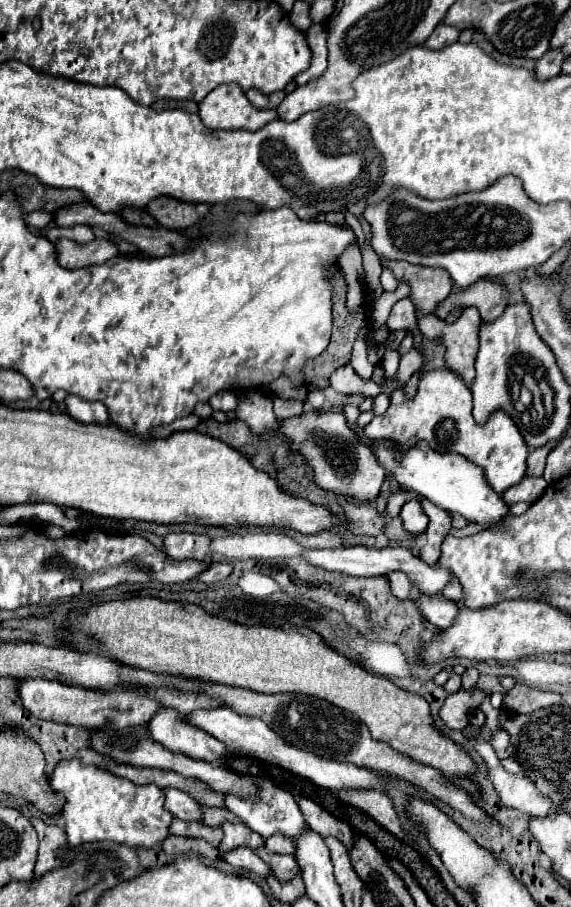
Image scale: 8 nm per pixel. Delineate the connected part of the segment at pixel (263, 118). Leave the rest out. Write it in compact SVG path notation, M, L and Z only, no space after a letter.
M220 85L198 103L198 117L208 129L248 129L258 131L266 123L280 119L274 109L256 111L240 87Z

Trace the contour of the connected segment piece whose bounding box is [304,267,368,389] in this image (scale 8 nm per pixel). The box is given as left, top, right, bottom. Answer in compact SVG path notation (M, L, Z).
M338 267L332 269L332 271L336 273L336 291L334 291L334 307L332 307L332 311L334 311L332 341L330 341L330 347L328 347L328 349L318 357L318 359L312 359L312 361L308 363L308 367L304 369L304 377L308 379L308 385L312 385L312 387L320 387L320 389L324 389L324 387L330 385L330 375L332 375L338 367L348 365L350 355L352 355L352 345L354 345L358 333L364 331L366 311L368 311L368 309L364 309L366 305L362 305L362 309L356 311L356 313L348 313L348 311L346 311L346 305L344 305L344 303L346 303L346 291L348 291L348 287L346 287L344 275L342 275L342 271L340 271Z

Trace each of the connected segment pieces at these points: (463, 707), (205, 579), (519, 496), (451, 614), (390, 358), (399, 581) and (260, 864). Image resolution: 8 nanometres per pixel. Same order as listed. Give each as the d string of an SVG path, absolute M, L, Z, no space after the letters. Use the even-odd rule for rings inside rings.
M460 689L452 695L448 695L444 707L440 709L440 717L442 721L450 727L450 729L466 729L466 717L470 721L472 713L482 705L486 693L482 689Z
M212 563L212 567L208 571L204 571L204 575L200 575L200 581L206 585L214 585L214 583L228 579L230 573L232 573L230 563Z
M524 477L520 483L516 483L516 487L510 487L506 493L502 493L502 499L506 505L516 505L520 501L534 503L546 487L548 483L542 477Z
M420 595L418 603L420 603L420 611L424 611L424 617L430 623L434 623L438 629L452 627L452 623L456 621L456 615L460 611L458 605L448 601L444 595L436 595L436 597Z
M386 351L386 355L384 355L384 377L396 377L396 371L398 371L396 351Z
M390 573L388 575L388 581L390 581L390 587L392 587L392 593L400 599L406 599L410 595L410 589L412 585L408 583L406 575L404 573Z
M238 847L238 849L232 849L232 851L226 851L226 853L220 853L220 859L230 863L232 867L242 867L250 873L258 873L260 877L266 877L270 871L268 871L268 865L248 847Z

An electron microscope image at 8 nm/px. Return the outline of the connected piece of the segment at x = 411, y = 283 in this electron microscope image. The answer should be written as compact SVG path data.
M388 261L386 267L394 273L398 283L406 283L410 287L408 299L416 309L416 319L424 315L436 315L438 305L450 295L452 285L446 271L404 261Z

